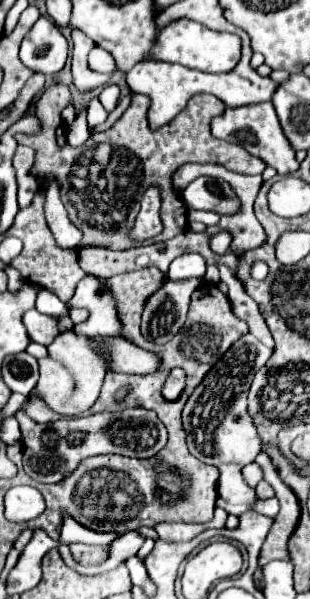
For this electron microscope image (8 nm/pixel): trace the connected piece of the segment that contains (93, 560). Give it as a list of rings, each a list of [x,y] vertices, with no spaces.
[[[74,543],[74,545],[70,545],[70,549],[72,549],[74,559],[80,565],[98,565],[98,563],[104,563],[108,559],[109,545],[93,546]]]

